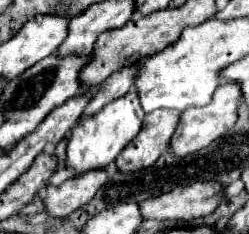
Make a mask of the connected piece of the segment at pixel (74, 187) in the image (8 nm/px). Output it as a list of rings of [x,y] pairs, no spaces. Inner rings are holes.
[[[90,171],[88,175],[80,175],[80,179],[68,179],[58,187],[48,185],[42,199],[44,209],[52,217],[66,217],[86,205],[104,181],[108,181],[108,175],[104,171]]]

